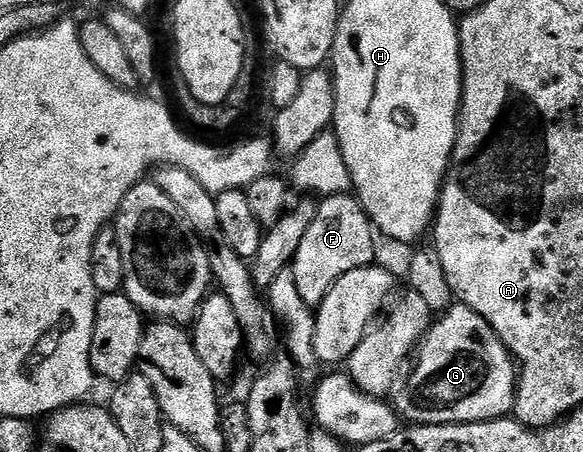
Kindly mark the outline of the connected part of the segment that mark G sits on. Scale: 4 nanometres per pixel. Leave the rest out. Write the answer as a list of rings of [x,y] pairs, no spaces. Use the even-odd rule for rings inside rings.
[[[455,304],[441,315],[422,339],[413,366],[410,379],[401,383],[402,391],[400,386],[392,398],[399,419],[406,421],[407,418],[407,423],[416,426],[456,426],[460,422],[491,422],[493,418],[507,417],[514,409],[514,395],[518,392],[516,363],[484,316],[472,312],[472,308]]]

